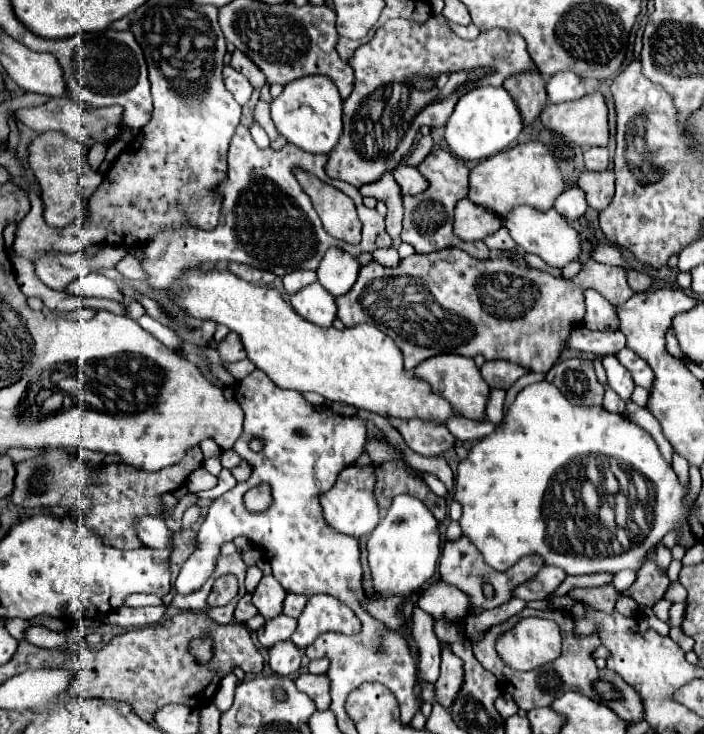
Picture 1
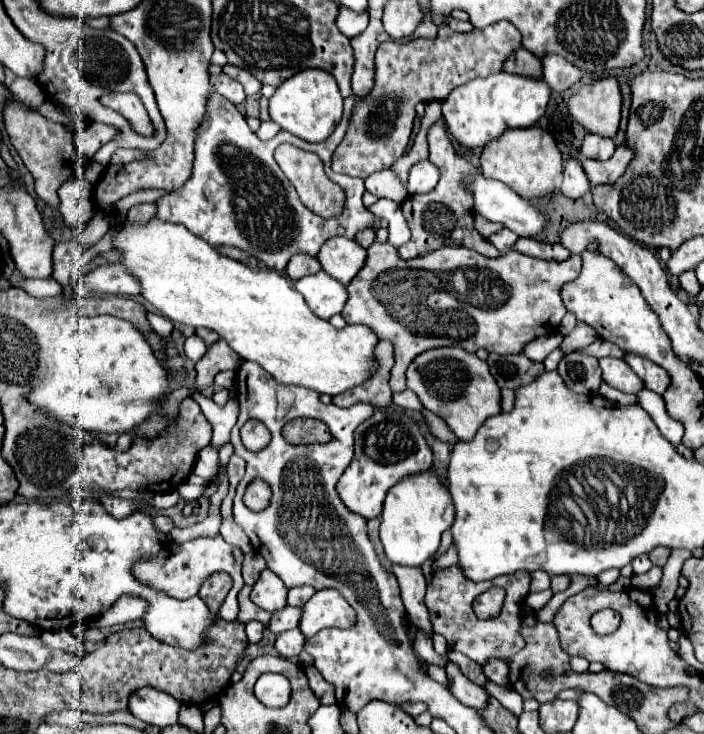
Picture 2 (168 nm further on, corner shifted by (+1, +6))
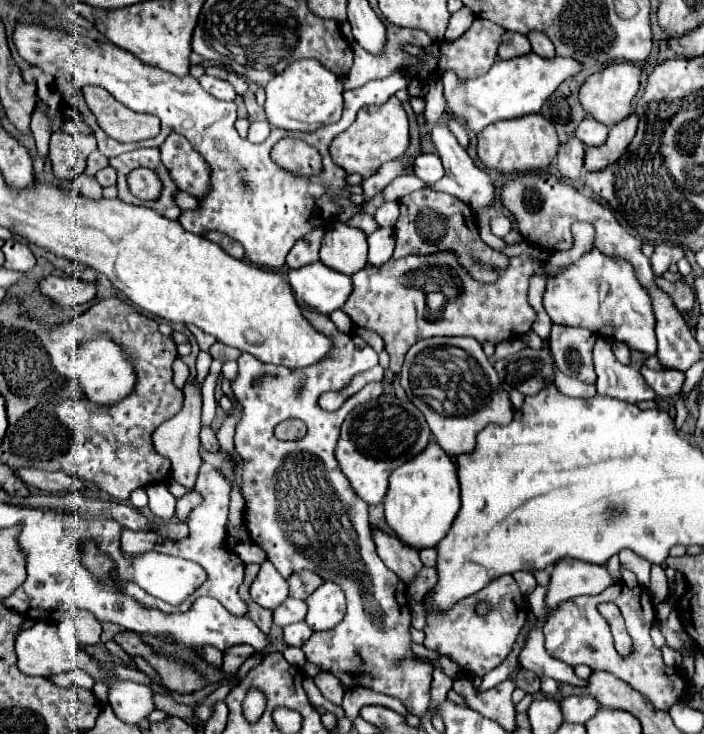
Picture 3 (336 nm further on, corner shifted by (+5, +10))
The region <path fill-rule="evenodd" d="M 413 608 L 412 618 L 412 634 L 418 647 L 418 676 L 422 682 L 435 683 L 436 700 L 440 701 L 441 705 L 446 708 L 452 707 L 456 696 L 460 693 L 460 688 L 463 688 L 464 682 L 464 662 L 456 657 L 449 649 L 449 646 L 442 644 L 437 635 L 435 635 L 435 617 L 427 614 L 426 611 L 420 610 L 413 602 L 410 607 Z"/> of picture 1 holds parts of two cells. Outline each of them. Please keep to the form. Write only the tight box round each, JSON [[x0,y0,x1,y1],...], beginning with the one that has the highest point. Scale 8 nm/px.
[[410,602,442,683],[435,644,464,708]]

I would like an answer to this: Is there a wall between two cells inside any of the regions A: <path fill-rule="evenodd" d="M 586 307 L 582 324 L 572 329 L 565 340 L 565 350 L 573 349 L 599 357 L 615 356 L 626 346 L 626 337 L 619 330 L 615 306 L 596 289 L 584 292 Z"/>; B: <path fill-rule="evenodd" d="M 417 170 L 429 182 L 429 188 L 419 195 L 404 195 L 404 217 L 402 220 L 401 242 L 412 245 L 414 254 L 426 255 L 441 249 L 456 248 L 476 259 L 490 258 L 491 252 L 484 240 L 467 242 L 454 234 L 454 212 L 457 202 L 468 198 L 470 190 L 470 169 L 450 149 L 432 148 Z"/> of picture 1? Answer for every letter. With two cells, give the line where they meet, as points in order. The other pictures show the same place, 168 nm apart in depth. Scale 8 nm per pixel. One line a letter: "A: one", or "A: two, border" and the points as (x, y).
A: two, border (581, 325), (592, 330), (617, 330)
B: one

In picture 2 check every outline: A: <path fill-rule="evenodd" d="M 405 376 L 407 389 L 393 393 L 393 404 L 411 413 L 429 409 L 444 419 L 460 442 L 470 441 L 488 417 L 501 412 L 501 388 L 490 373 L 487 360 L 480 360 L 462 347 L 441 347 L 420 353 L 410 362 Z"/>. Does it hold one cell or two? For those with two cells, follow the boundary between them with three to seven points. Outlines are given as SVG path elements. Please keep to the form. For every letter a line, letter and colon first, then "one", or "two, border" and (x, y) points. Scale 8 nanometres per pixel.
A: two, border (407, 388), (419, 398), (424, 408)

